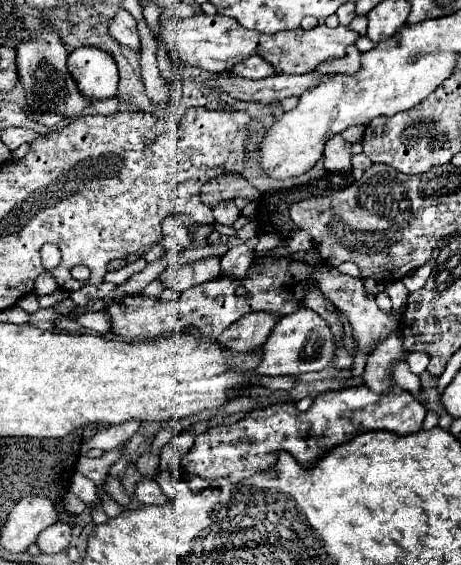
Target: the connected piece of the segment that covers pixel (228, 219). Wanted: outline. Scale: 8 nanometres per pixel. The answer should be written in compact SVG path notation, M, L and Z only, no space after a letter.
M231 199L231 201L219 201L219 203L213 205L211 209L213 209L215 221L219 221L219 223L223 223L223 225L233 225L235 219L239 217L239 209L237 209L237 205L235 205L233 199Z

